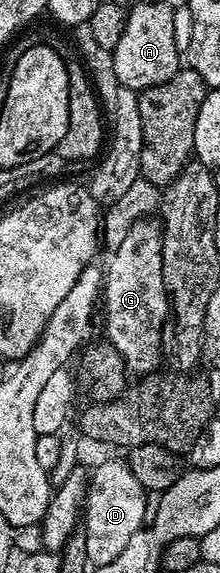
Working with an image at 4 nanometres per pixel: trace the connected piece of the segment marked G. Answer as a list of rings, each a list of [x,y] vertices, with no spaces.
[[[145,217],[138,219],[127,231],[120,245],[112,251],[110,256],[110,264],[105,264],[104,267],[104,286],[100,291],[100,311],[106,314],[106,335],[104,335],[105,342],[112,344],[118,352],[122,355],[122,360],[126,363],[127,372],[133,373],[135,376],[146,377],[151,374],[150,370],[157,365],[158,362],[163,362],[164,359],[164,339],[162,343],[162,326],[167,326],[168,323],[168,304],[167,296],[164,287],[164,277],[161,276],[161,241],[162,241],[162,224],[157,218]]]

